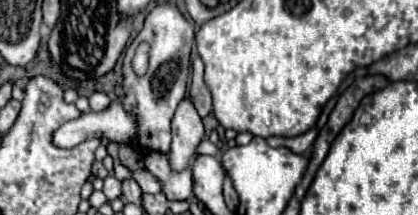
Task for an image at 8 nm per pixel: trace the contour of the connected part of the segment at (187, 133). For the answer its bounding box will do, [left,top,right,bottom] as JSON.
[168,98,204,172]

